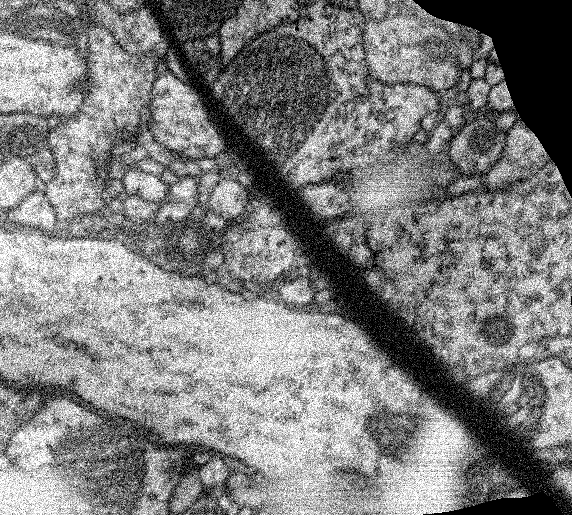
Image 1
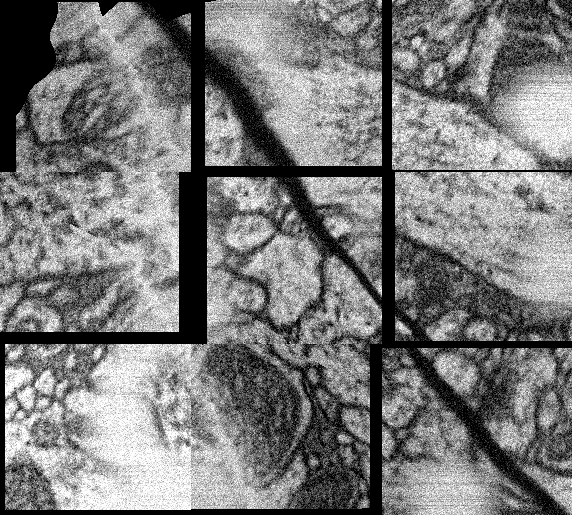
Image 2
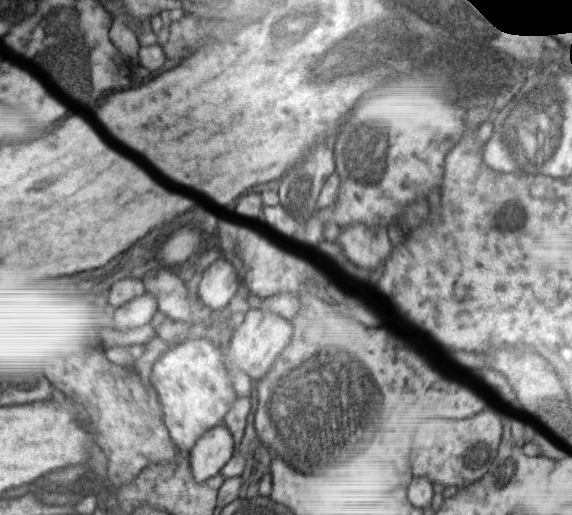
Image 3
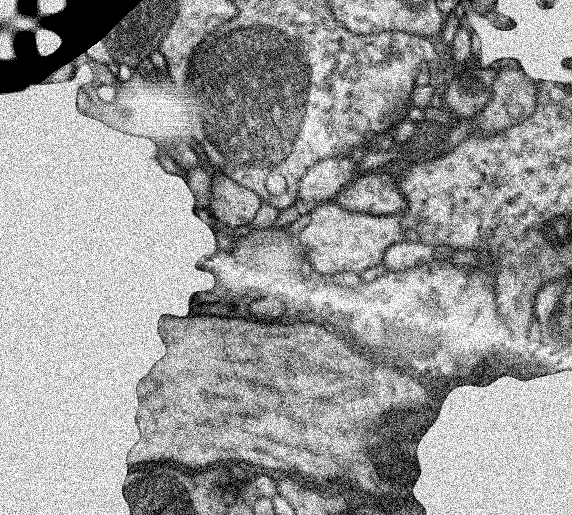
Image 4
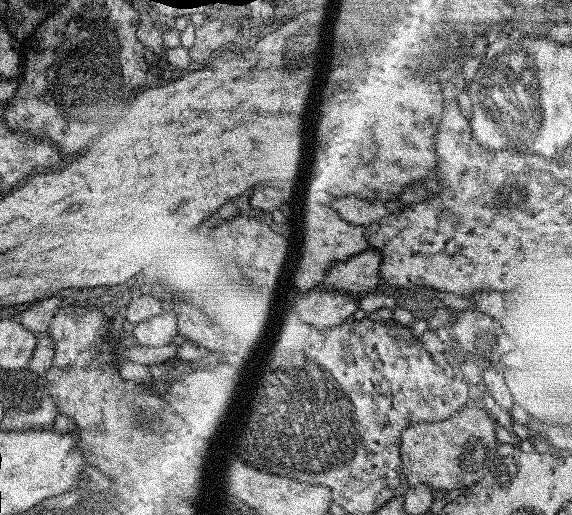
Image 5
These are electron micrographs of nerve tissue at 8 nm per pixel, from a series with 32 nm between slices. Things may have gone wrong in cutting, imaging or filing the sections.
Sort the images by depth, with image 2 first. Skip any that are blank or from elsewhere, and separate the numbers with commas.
2, 1, 3, 5, 4

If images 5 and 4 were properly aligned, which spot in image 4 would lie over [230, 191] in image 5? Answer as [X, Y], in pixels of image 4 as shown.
[233, 324]

